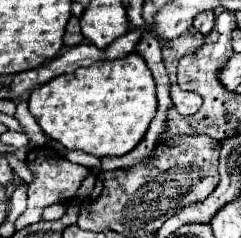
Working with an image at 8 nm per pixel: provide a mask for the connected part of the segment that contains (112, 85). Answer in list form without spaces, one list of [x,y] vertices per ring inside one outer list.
[[[129,54],[121,60],[95,62],[89,68],[75,70],[75,74],[63,74],[43,86],[37,86],[29,96],[29,110],[35,116],[41,130],[49,138],[63,144],[67,150],[83,150],[99,158],[123,156],[125,152],[133,150],[137,142],[141,142],[145,130],[149,128],[149,122],[155,118],[157,112],[155,82],[147,70],[145,60],[139,54]]]

